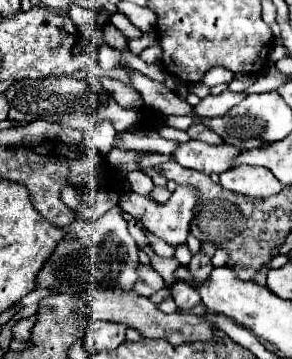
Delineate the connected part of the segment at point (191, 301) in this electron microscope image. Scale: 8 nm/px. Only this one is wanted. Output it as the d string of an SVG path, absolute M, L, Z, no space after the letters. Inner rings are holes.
M177 280L173 286L171 286L171 298L175 300L177 308L187 312L191 308L195 308L199 302L201 302L201 296L197 294L195 286L193 284L187 284L183 280Z

